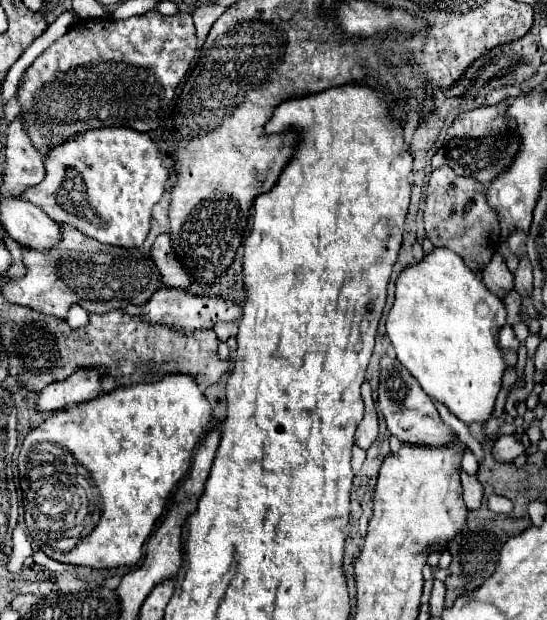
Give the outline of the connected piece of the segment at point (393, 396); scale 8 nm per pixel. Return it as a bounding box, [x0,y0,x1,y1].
[379,357,457,447]

